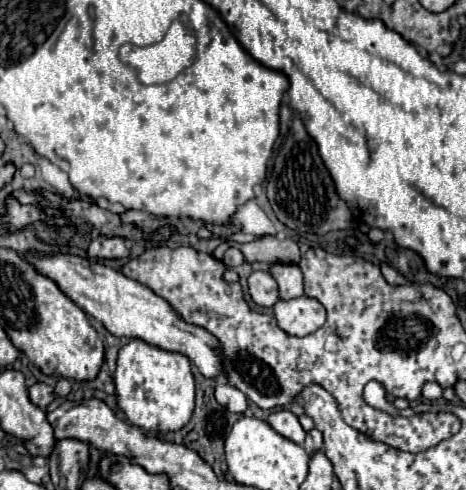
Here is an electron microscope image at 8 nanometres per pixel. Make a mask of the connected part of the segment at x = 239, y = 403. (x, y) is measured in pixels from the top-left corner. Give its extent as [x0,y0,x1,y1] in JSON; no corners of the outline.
[215,382,247,414]

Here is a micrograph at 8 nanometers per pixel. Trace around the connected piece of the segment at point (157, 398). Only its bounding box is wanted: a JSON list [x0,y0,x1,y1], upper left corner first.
[115,338,195,432]

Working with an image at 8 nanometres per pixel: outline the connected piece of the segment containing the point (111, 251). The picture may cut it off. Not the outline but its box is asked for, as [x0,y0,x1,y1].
[87,234,129,258]

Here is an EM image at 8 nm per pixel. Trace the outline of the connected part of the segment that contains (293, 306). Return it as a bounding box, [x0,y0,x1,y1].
[273,296,325,336]

